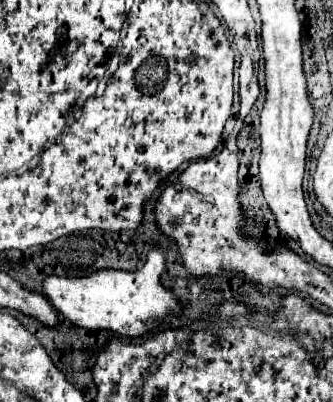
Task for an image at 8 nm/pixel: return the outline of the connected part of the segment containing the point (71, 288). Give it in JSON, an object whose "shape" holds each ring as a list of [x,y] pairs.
{"shape":[[[153,247],[147,255],[143,269],[139,271],[117,271],[117,269],[99,269],[85,277],[67,277],[47,273],[41,281],[41,293],[51,305],[73,325],[85,327],[89,331],[111,329],[119,335],[141,337],[149,329],[157,327],[157,323],[167,313],[177,313],[177,299],[173,293],[159,283],[159,275],[163,273],[167,263],[167,249]]]}

